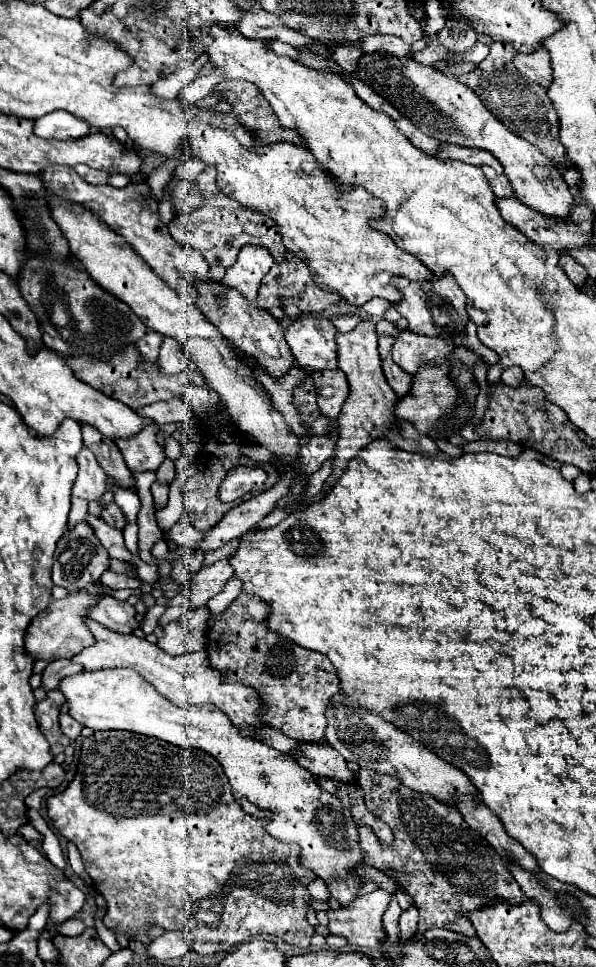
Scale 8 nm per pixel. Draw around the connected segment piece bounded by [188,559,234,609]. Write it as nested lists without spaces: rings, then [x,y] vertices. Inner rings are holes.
[[[220,559],[214,565],[204,565],[190,581],[188,609],[206,607],[208,599],[218,595],[232,575],[234,575],[234,571],[232,571],[232,565],[228,563],[228,559]]]

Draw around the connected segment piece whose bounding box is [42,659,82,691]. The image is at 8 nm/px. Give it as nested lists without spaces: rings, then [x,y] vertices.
[[[56,659],[56,661],[52,661],[52,663],[44,669],[42,685],[44,685],[48,691],[52,691],[52,689],[56,689],[56,687],[60,685],[62,679],[66,679],[66,677],[78,673],[78,671],[82,671],[82,667],[76,665],[76,663],[72,663],[70,659]]]

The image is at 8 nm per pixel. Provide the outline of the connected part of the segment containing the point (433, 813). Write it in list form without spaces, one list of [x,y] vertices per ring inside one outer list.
[[[372,769],[356,771],[354,779],[364,789],[366,807],[394,831],[394,843],[390,847],[382,847],[378,841],[368,841],[368,831],[372,831],[370,827],[360,827],[362,861],[392,877],[396,885],[412,897],[414,907],[420,913],[414,939],[420,939],[422,933],[432,927],[476,937],[476,931],[466,917],[468,911],[488,907],[498,901],[508,901],[512,905],[522,903],[524,895],[506,869],[502,857],[482,835],[476,835],[476,831],[464,823],[454,805],[438,801],[432,795],[416,793],[404,787],[400,779]]]

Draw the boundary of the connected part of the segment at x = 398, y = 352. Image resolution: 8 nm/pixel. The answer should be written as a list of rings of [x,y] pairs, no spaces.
[[[404,331],[396,337],[392,345],[392,359],[400,365],[406,373],[416,375],[422,365],[432,359],[446,359],[454,351],[454,343],[440,337],[428,337],[412,331]]]

